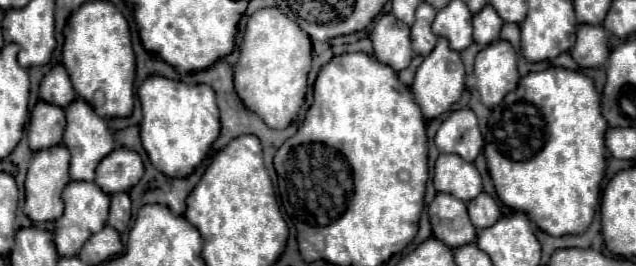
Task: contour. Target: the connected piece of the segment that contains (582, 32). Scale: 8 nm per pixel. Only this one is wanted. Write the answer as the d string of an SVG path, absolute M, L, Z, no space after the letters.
M581 24L577 28L577 42L571 50L573 60L581 68L599 68L609 56L609 40L603 26Z

